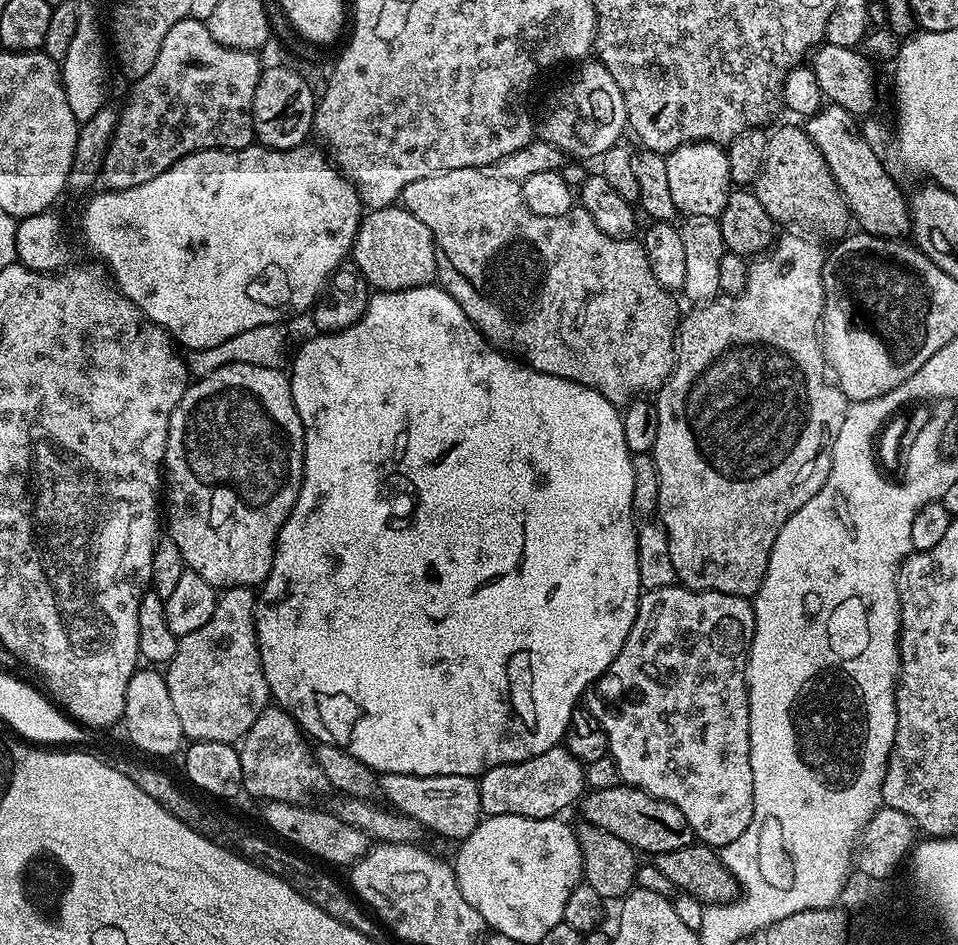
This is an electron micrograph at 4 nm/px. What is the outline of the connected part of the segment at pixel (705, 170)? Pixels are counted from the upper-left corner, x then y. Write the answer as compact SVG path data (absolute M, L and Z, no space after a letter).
M683 144L664 156L670 194L674 198L677 213L685 217L710 216L719 218L733 187L730 178L728 153L718 144Z

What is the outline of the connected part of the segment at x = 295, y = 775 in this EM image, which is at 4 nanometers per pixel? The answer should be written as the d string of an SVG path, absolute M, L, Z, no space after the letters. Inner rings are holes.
M269 706L250 726L250 730L239 741L238 751L242 762L243 791L257 796L260 802L281 800L287 804L303 805L312 792L325 791L328 779L318 766L309 741L291 714L279 706Z

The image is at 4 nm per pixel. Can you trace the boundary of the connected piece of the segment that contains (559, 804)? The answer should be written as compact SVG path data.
M557 746L546 750L546 754L538 754L534 758L530 758L526 762L514 762L513 764L503 764L502 766L494 766L490 770L486 770L484 775L479 777L478 783L480 785L480 810L485 817L490 816L521 816L522 818L534 818L535 820L551 820L559 817L560 812L564 812L572 803L579 801L585 795L586 785L584 782L585 765L580 763L578 758L574 758L574 754L570 754L568 749L563 746Z

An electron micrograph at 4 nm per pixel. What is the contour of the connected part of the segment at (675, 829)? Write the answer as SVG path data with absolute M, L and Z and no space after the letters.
M625 784L609 790L589 791L583 797L581 806L585 823L621 838L642 854L646 852L649 856L655 856L658 853L682 850L696 840L690 822L683 817L678 806Z

